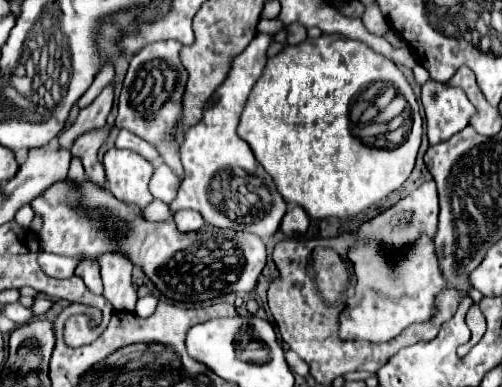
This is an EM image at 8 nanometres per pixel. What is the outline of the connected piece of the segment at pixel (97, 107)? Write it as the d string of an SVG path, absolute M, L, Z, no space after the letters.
M105 86L103 92L95 98L95 102L81 110L75 124L69 130L65 128L61 132L61 136L57 138L57 148L67 148L69 150L73 140L77 140L83 132L91 132L91 130L97 130L97 128L105 126L107 114L111 112L111 106L113 106L113 88Z

